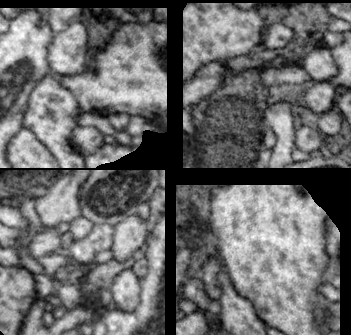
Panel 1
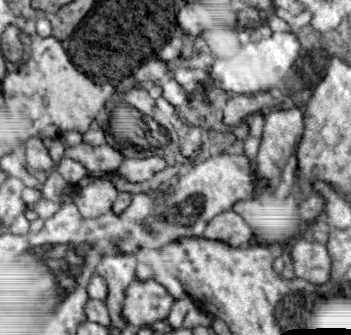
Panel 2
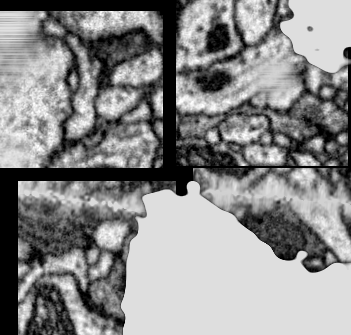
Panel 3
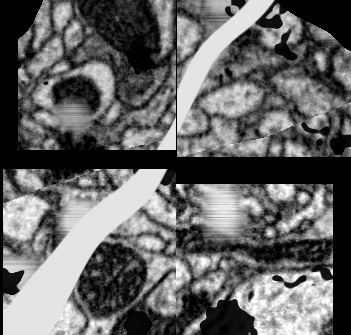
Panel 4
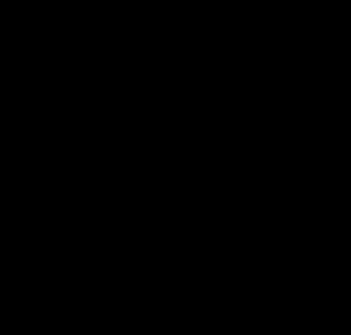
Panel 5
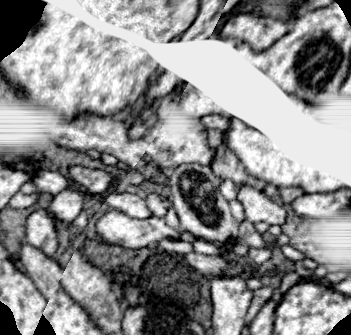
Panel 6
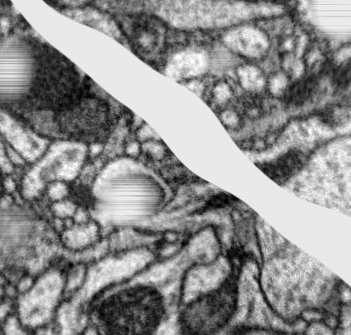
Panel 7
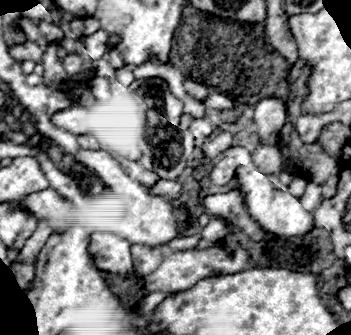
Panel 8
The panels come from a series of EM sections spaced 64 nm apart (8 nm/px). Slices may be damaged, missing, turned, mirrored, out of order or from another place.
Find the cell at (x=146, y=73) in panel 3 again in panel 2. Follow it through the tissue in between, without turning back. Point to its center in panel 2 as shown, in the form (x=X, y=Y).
(x=227, y=227)

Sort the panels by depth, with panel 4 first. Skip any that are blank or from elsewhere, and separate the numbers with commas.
4, 7, 6, 3, 1, 8, 2

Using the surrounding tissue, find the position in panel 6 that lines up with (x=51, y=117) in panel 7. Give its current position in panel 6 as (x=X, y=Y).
(x=195, y=302)

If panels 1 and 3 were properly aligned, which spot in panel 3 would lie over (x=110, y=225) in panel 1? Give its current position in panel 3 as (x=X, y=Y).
(x=240, y=153)

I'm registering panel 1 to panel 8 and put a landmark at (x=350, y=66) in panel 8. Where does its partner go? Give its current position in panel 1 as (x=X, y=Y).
(x=200, y=12)

